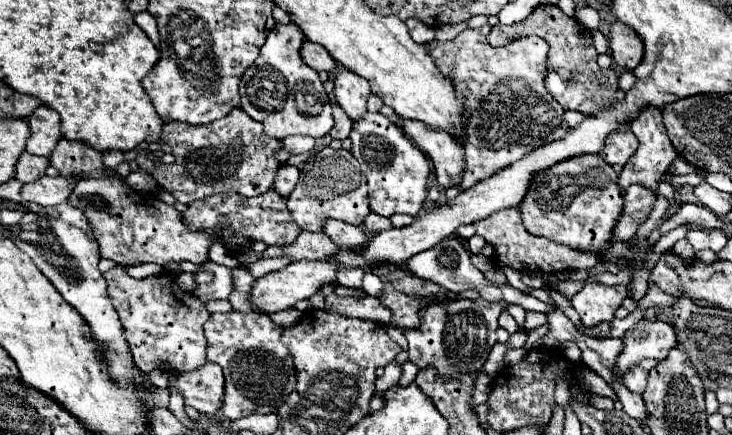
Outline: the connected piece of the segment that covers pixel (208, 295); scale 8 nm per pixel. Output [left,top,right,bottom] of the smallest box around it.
[193,262,233,302]

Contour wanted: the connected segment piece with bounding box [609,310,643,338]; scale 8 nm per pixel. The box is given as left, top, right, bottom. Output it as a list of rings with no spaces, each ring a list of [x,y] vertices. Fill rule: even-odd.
[[[635,310],[633,314],[629,314],[625,320],[617,320],[617,318],[613,318],[611,320],[611,324],[613,324],[613,330],[611,330],[611,334],[609,336],[617,336],[617,338],[621,338],[623,336],[623,332],[627,332],[627,328],[631,328],[639,318],[643,316],[643,312],[639,312],[639,310]]]

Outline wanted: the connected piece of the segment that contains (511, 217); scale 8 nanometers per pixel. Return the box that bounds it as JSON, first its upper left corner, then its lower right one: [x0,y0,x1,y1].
[473,208,597,274]

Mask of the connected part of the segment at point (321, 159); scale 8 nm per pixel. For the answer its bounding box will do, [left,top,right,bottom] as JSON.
[287,146,369,232]

